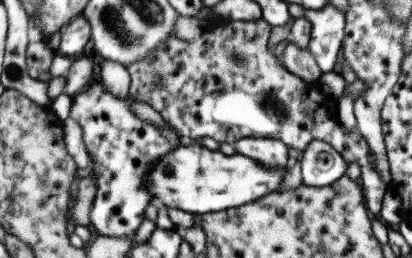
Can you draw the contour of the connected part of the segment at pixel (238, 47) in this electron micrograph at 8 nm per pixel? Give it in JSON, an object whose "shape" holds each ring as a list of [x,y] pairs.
{"shape":[[[264,18],[253,21],[233,20],[227,26],[217,26],[211,32],[204,32],[199,38],[187,41],[176,36],[168,36],[162,43],[163,50],[153,56],[133,62],[127,67],[130,74],[130,95],[136,100],[150,105],[184,139],[203,136],[214,138],[219,143],[234,143],[245,138],[277,139],[288,147],[302,153],[314,142],[322,140],[330,144],[347,163],[357,162],[360,166],[361,186],[366,207],[373,217],[379,217],[381,202],[391,184],[387,184],[370,161],[372,150],[365,137],[358,131],[346,131],[337,120],[338,99],[330,98],[323,92],[318,81],[306,81],[295,76],[283,65],[281,58],[275,57],[275,50],[267,47],[271,26]]]}

